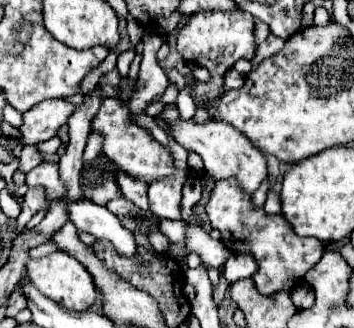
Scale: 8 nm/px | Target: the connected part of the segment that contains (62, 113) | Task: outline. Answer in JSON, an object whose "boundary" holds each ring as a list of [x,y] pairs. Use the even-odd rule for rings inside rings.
{"boundary":[[[56,98],[48,102],[40,102],[24,114],[24,122],[20,126],[22,144],[38,144],[56,136],[58,128],[66,124],[66,120],[76,110],[76,104]]]}

